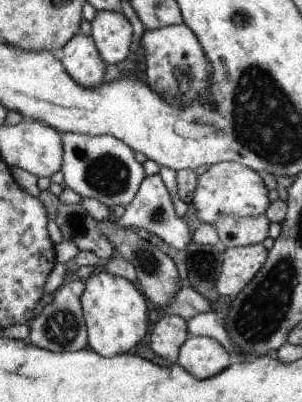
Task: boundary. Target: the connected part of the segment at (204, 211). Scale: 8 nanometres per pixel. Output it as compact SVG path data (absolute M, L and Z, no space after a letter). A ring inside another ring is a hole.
M222 162L209 168L198 177L197 190L193 202L202 222L210 223L221 216L261 216L266 215L271 205L269 192L259 172L236 162Z

